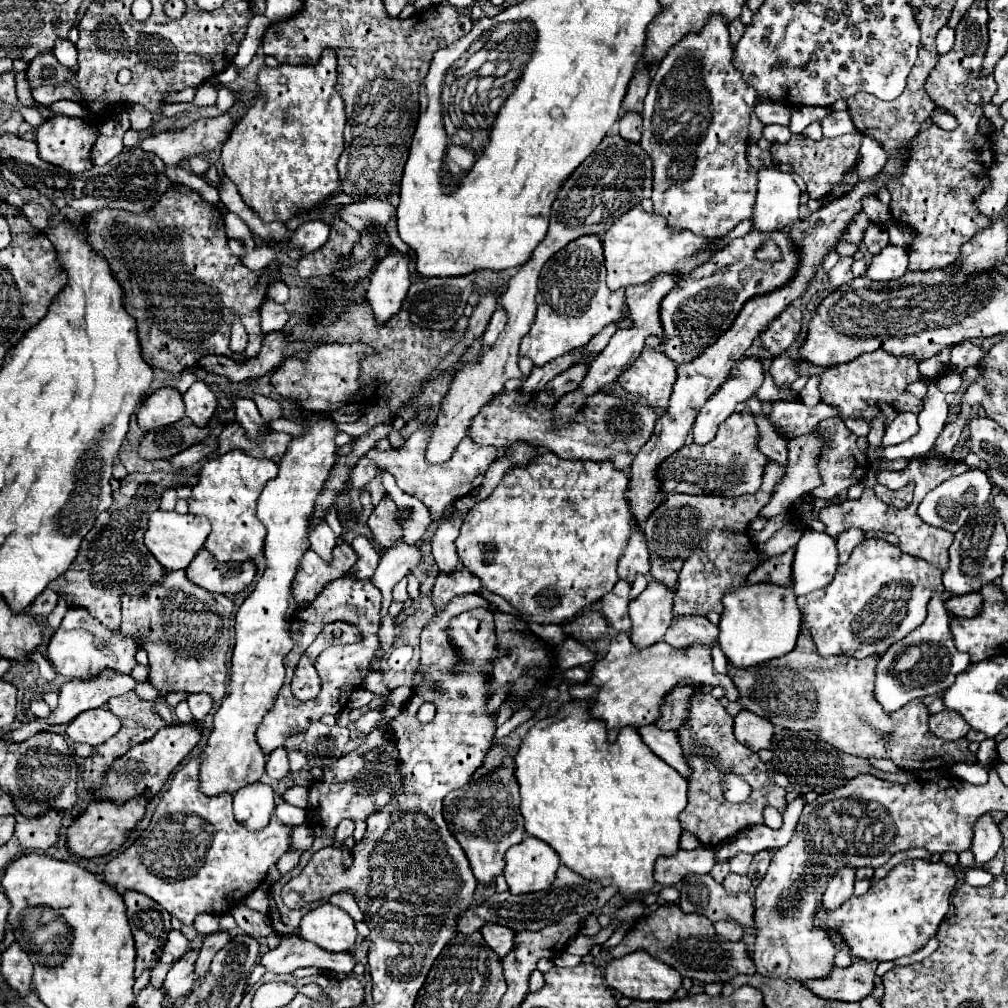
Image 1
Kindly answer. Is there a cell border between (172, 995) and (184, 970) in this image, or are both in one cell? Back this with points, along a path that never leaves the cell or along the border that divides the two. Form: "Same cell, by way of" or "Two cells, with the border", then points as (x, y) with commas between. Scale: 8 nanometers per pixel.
Same cell, by way of (177, 983)

